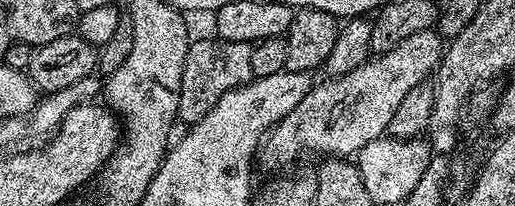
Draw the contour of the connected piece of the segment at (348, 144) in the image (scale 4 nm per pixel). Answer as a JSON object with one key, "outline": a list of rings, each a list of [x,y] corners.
{"outline":[[[437,30],[412,33],[391,51],[375,54],[352,73],[315,82],[314,88],[279,121],[264,139],[264,159],[270,167],[282,167],[298,159],[302,151],[321,157],[354,157],[372,141],[383,138],[404,97],[435,74],[444,54],[444,40]]]}

